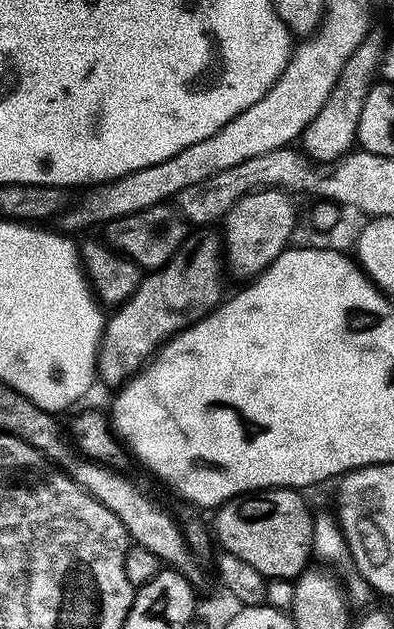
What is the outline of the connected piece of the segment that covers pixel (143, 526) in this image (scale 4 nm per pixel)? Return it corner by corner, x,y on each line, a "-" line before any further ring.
80,460
80,463
70,470
70,474
93,498
98,499
106,508
110,508
110,512
125,516
127,519
125,527
128,529
129,539
135,545
154,552
154,556
169,567
186,568
189,563
189,556
185,555
187,546
180,545
185,535
182,530
173,530
176,520
163,516
164,508
159,503
148,506
148,502
144,500
145,491
141,487
136,487
134,483
109,468
110,466
106,464

